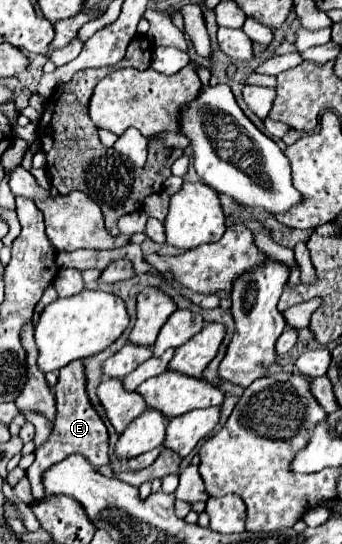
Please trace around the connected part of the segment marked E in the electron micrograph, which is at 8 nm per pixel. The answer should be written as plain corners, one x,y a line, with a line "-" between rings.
75,361
69,363
67,367
59,369
59,381
55,385
55,405
57,405
57,415
53,421
53,431
49,435
49,439
37,447
35,455
35,463
27,469
27,477
31,481
31,489
35,499
45,499
45,491
41,485
41,477
47,471
47,467
51,467
53,463
63,461
65,457
69,457
71,453
81,453
93,467
101,467
101,465
109,465
109,437
107,437
107,427
101,421
101,417
95,413
95,409
91,407
87,393
85,393
85,375
83,375
83,363

